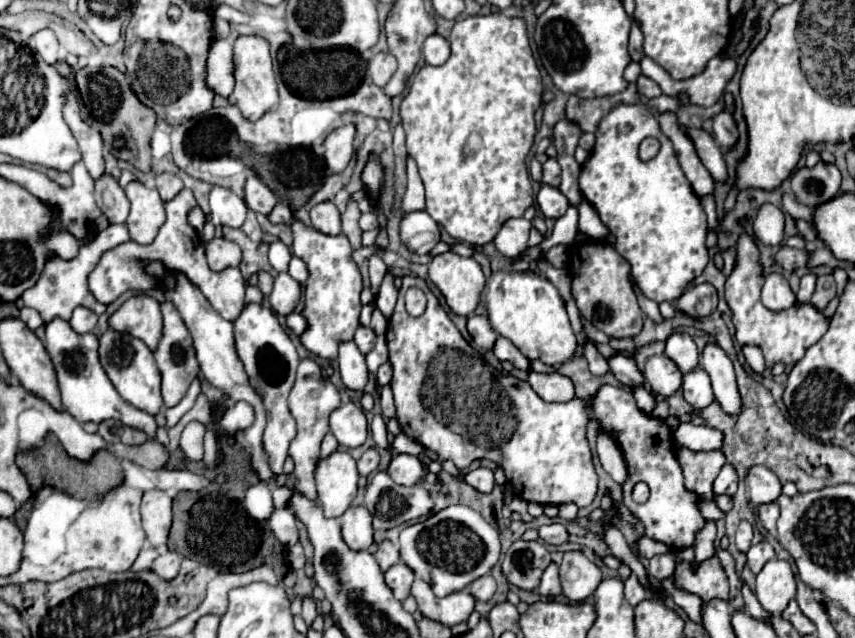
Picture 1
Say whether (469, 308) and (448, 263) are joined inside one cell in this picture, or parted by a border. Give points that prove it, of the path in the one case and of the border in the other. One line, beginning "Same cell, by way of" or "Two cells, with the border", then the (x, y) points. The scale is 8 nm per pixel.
Same cell, by way of (465, 285)

